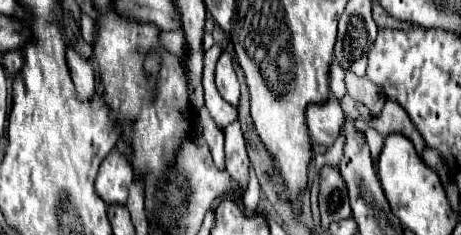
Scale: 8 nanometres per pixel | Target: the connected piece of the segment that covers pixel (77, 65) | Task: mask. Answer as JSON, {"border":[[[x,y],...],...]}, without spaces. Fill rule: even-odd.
{"border":[[[67,45],[67,49],[65,49],[65,57],[67,57],[69,71],[71,71],[71,79],[79,93],[79,99],[83,99],[83,101],[91,99],[95,93],[95,75],[93,75],[91,61],[79,57],[71,45]]]}

